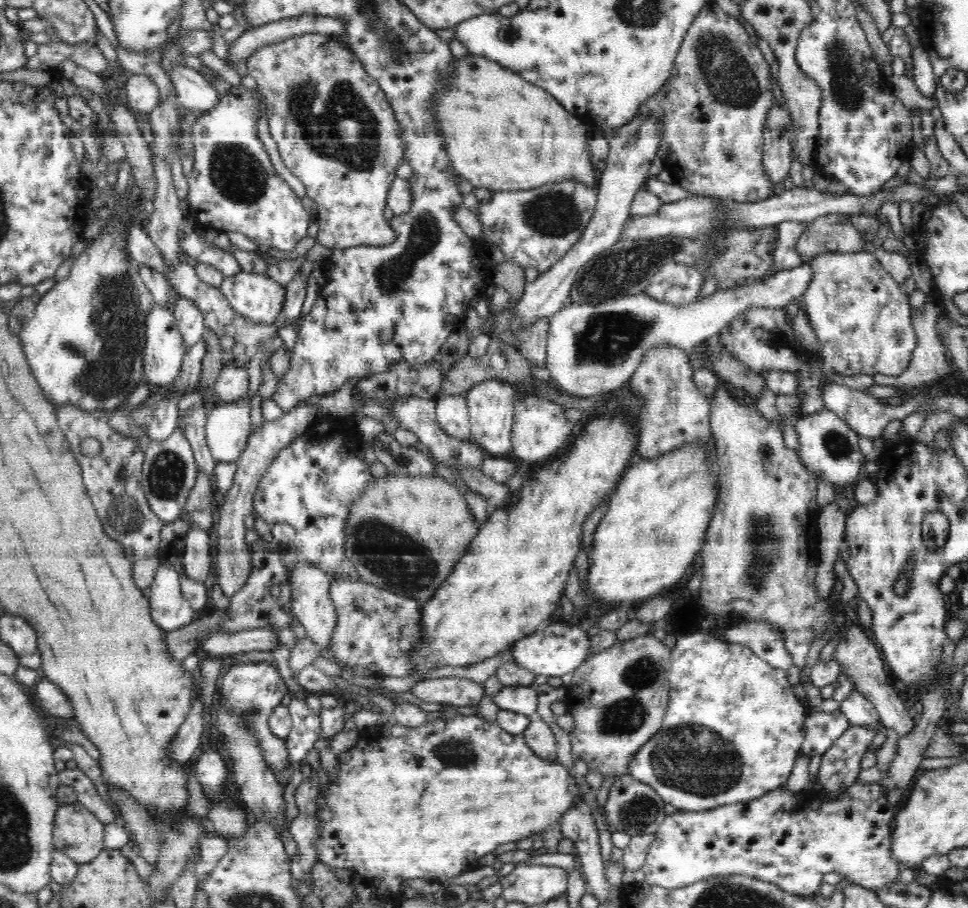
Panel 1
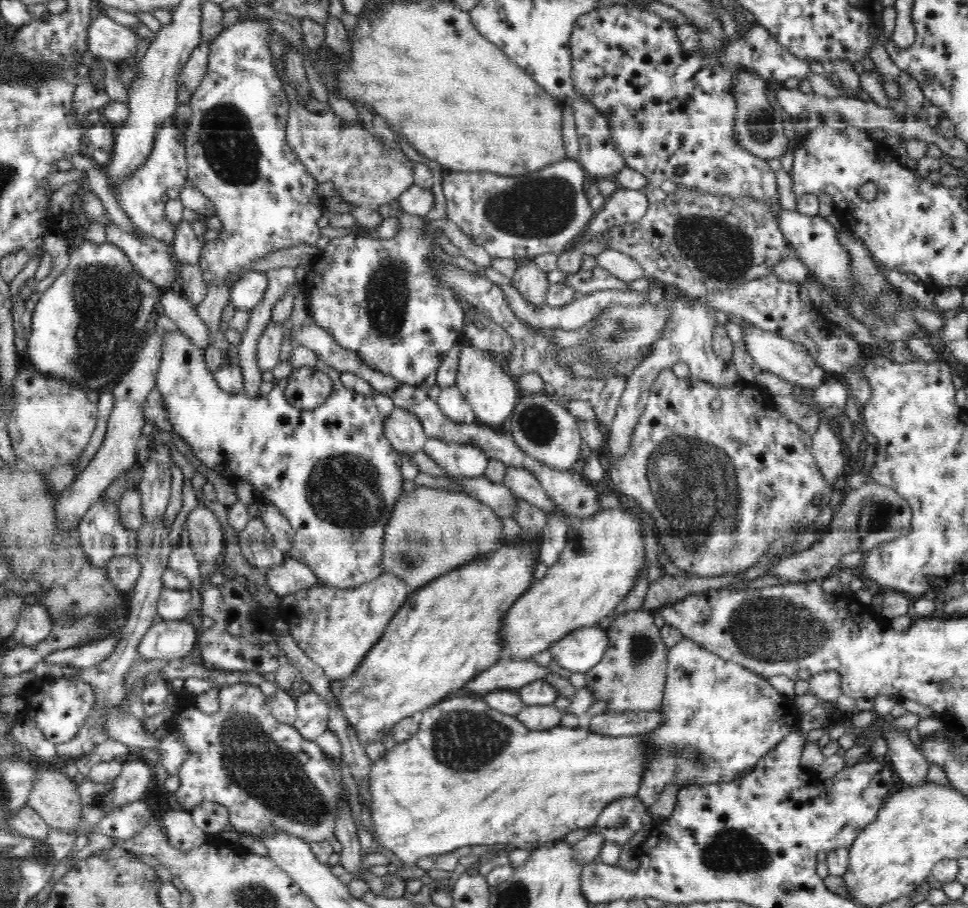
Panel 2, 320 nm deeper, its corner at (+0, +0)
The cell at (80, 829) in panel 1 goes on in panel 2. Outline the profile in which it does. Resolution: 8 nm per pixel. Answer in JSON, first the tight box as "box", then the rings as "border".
{"box":[27,768,82,831],"border":[[[42,768],[29,792],[27,805],[49,827],[62,831],[73,831],[82,819],[77,784],[63,771]]]}

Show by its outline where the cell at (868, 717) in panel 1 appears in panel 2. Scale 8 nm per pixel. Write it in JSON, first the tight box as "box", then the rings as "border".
{"box":[882,727,932,786],"border":[[[885,727],[882,735],[887,743],[890,766],[894,768],[904,786],[928,784],[928,770],[932,764],[926,761],[922,751],[914,747],[908,733]]]}

